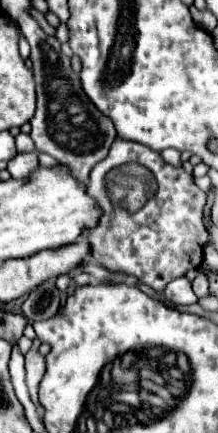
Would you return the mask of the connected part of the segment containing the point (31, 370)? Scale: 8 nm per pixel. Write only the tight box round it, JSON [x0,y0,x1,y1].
[24,338,45,415]

